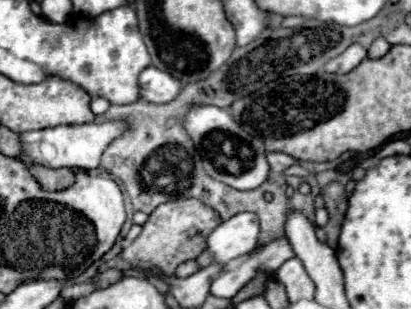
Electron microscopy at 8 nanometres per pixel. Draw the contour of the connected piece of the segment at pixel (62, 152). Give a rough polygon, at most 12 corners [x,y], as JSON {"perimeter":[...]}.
{"perimeter":[[126,119],[20,133],[46,167],[98,169]]}

